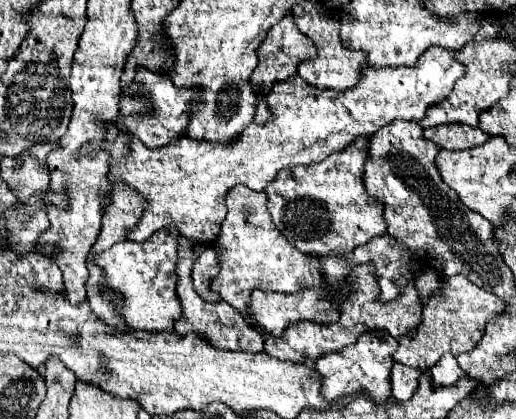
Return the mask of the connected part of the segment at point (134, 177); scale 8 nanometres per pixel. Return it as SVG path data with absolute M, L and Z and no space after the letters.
M429 48L411 68L365 68L359 84L345 92L313 88L299 80L299 76L281 80L265 96L273 120L267 124L247 124L231 144L183 136L169 146L151 150L139 138L127 140L119 136L113 144L87 144L87 148L109 150L111 182L123 180L147 200L143 218L131 230L129 240L143 242L157 230L177 228L181 236L209 244L225 220L225 194L229 188L245 184L251 190L265 190L283 168L319 162L349 146L357 136L377 132L393 120L421 120L427 106L443 102L449 96L463 72L465 68L455 60L453 50Z

